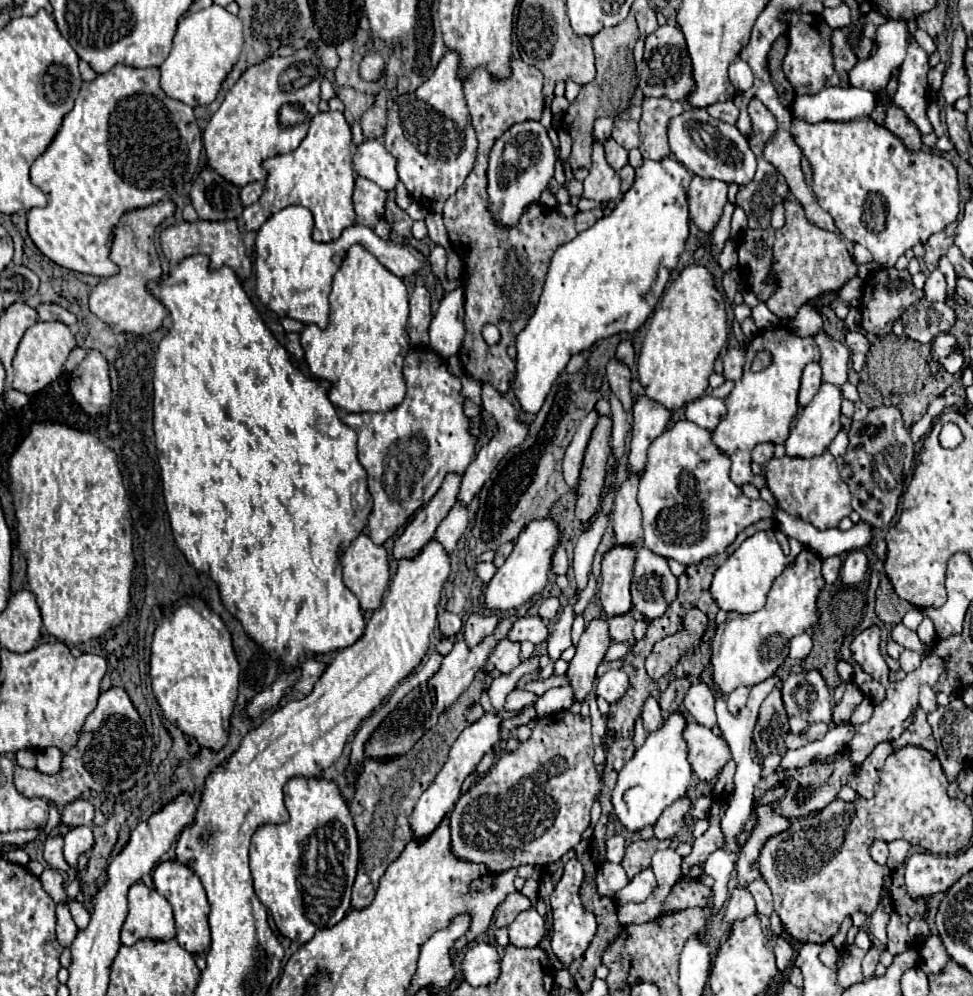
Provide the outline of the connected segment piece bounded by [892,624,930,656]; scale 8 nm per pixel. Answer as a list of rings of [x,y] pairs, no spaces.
[[[898,624],[898,626],[892,630],[892,640],[898,642],[900,646],[904,646],[904,648],[910,648],[910,650],[920,652],[922,656],[928,654],[928,650],[930,650],[930,646],[924,646],[924,644],[920,642],[918,634],[912,632],[912,630],[908,630],[904,624]]]

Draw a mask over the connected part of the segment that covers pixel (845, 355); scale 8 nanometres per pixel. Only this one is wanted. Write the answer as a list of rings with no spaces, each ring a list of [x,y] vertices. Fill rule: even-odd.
[[[826,332],[816,334],[816,344],[820,348],[820,366],[824,372],[824,380],[836,386],[842,386],[848,380],[848,366],[850,366],[850,352],[848,348],[830,338]]]

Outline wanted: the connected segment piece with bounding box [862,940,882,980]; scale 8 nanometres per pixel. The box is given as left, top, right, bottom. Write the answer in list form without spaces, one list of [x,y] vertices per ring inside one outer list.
[[[872,940],[872,946],[870,946],[870,950],[866,952],[866,956],[862,960],[862,972],[864,972],[866,980],[874,976],[874,970],[876,970],[876,964],[880,960],[880,954],[882,954],[882,948],[878,946],[878,942]]]

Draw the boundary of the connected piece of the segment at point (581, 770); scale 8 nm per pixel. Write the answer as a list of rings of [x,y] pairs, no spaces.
[[[566,710],[534,720],[532,736],[520,742],[518,752],[502,754],[480,782],[460,796],[452,814],[452,852],[468,862],[482,862],[492,872],[502,872],[522,864],[552,864],[572,850],[590,826],[590,808],[602,790],[602,780],[594,768],[594,744],[590,718]]]

